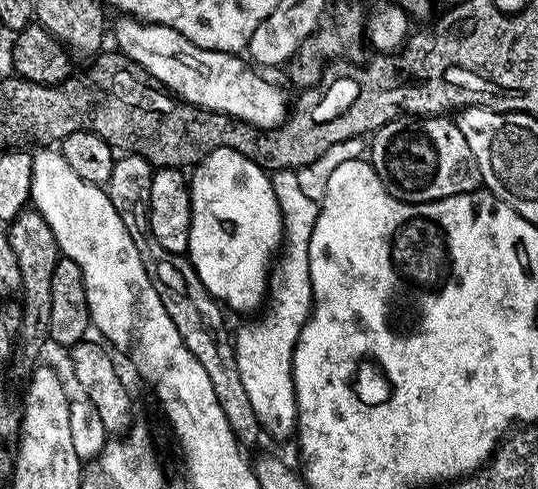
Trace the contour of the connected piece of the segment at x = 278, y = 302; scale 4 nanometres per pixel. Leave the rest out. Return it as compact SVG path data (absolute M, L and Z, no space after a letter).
M293 169L277 170L272 180L274 194L282 212L284 244L281 246L276 268L268 281L266 314L263 315L262 321L254 321L251 325L244 326L239 333L237 330L232 340L240 379L244 379L244 391L248 391L248 399L252 403L252 411L256 411L256 419L267 434L286 437L295 432L298 419L292 375L294 348L314 307L312 275L308 267L308 243L316 227L319 202L304 195L298 174Z

